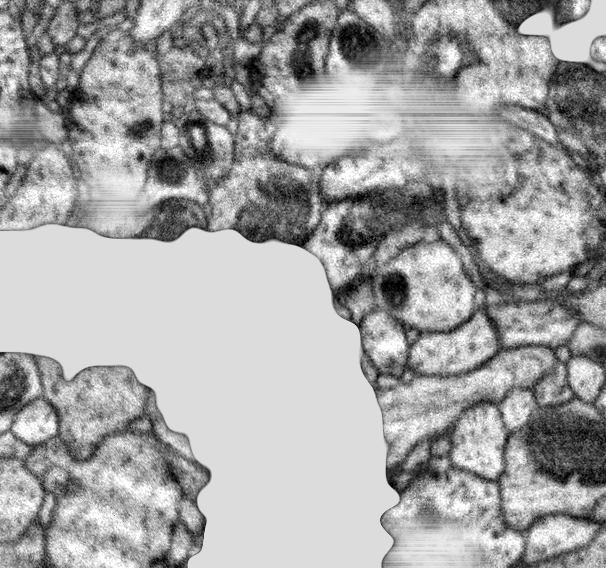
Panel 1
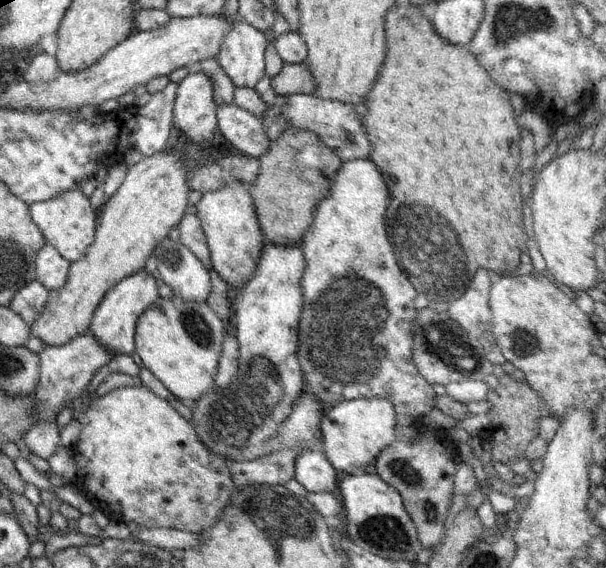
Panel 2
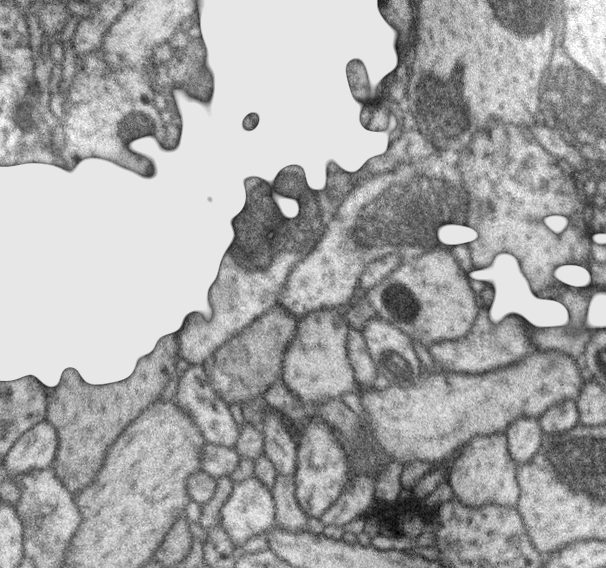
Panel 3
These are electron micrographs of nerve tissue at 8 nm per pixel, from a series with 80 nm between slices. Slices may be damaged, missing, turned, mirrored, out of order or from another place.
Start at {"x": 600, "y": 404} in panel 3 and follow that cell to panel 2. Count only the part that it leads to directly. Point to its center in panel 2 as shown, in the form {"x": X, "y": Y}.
{"x": 4, "y": 326}

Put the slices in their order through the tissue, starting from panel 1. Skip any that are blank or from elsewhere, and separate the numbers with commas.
1, 2, 3

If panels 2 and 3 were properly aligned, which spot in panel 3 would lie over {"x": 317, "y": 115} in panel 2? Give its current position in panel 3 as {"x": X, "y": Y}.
{"x": 201, "y": 414}

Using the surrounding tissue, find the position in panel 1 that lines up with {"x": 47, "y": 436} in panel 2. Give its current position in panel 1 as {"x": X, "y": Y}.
{"x": 605, "y": 277}

